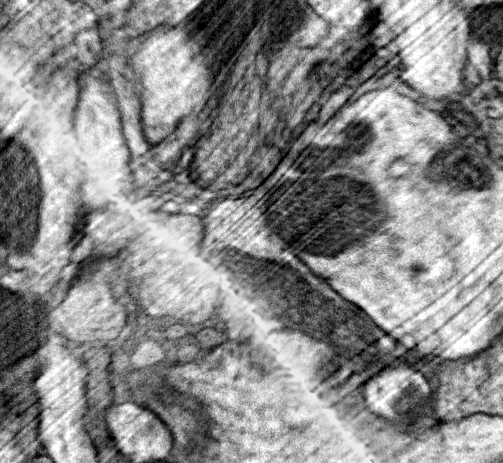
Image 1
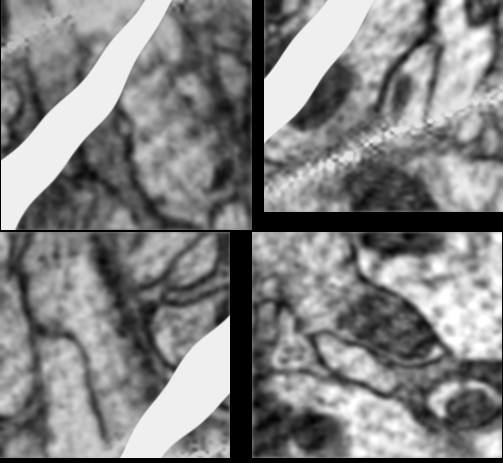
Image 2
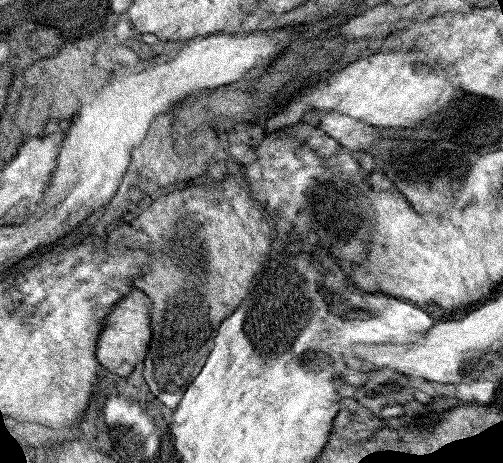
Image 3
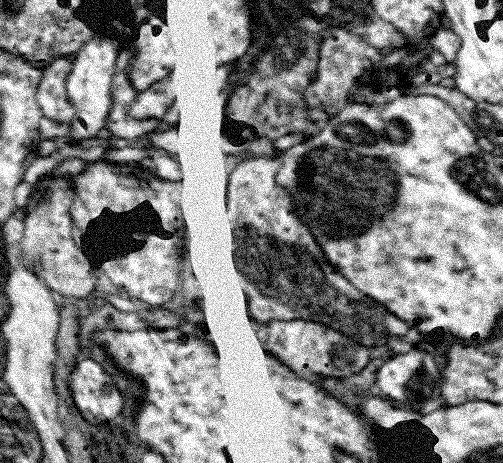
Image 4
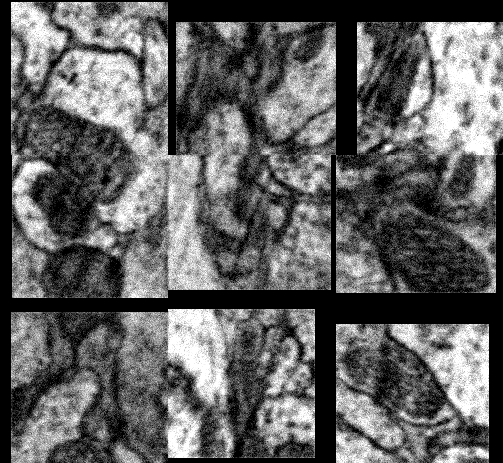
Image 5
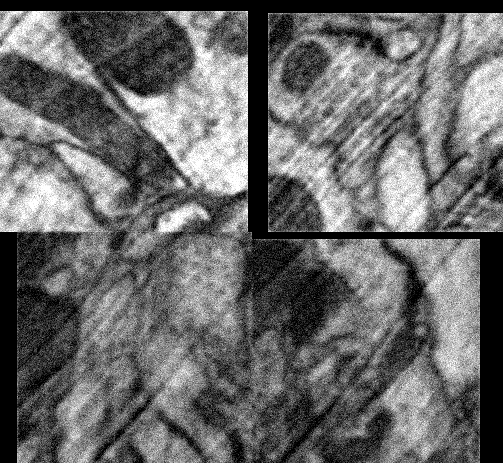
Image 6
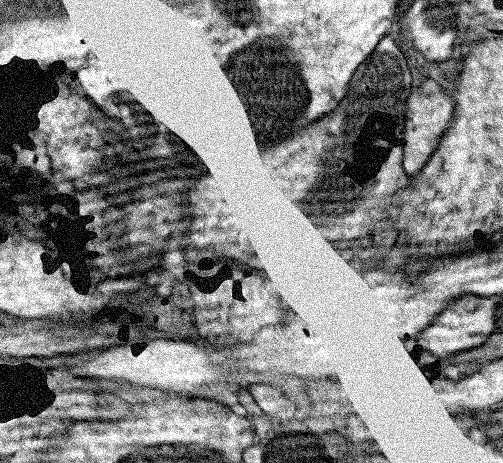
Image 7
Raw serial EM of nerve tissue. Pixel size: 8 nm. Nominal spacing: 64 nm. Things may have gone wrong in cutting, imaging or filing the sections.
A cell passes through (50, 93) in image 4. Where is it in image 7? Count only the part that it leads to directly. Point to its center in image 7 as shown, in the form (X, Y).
(89, 402)

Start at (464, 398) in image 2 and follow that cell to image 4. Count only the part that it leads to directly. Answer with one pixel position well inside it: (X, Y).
(413, 377)

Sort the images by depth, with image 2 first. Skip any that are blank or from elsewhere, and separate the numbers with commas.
2, 5, 3, 7, 6, 1, 4

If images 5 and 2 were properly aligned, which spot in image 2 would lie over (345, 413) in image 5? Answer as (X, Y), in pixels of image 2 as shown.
(344, 368)

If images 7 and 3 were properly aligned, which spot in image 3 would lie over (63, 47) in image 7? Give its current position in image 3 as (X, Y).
(458, 337)

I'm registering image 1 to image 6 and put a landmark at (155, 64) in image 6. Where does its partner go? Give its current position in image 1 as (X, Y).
(344, 227)

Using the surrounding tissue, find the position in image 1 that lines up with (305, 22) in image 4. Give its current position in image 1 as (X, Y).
(249, 51)

